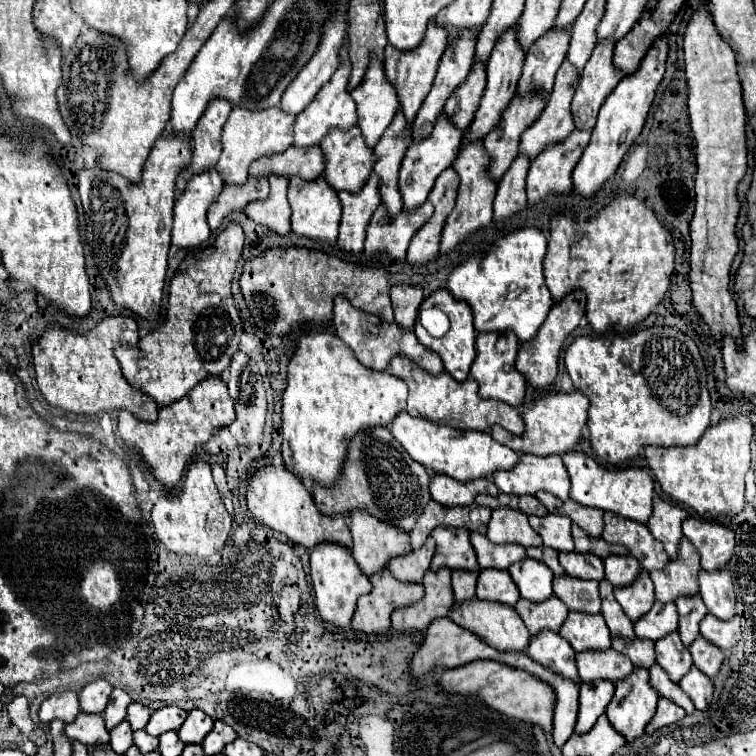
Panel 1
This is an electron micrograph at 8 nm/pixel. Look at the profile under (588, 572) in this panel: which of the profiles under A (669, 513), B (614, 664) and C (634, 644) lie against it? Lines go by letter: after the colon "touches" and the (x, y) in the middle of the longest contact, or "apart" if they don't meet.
A: apart
B: apart
C: apart

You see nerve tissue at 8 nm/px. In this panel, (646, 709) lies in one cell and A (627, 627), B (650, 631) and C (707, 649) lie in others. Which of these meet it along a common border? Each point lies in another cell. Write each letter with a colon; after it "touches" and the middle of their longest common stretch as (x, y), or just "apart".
A: apart
B: apart
C: apart

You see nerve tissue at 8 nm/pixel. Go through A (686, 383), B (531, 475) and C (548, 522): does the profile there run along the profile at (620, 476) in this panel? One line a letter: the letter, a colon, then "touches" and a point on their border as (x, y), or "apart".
A: touches (606, 463)
B: touches (568, 475)
C: apart

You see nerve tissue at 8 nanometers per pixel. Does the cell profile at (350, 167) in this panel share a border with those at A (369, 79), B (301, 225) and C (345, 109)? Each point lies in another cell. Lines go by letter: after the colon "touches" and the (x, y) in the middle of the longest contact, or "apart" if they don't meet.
A: touches (363, 136)
B: touches (329, 183)
C: touches (338, 127)

